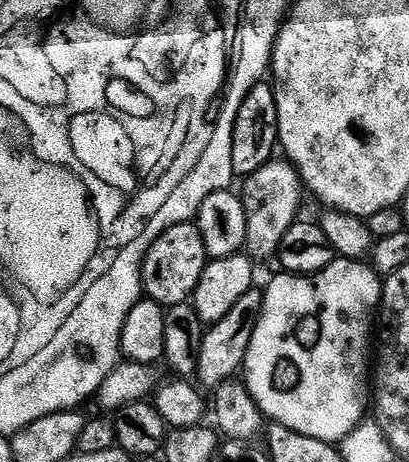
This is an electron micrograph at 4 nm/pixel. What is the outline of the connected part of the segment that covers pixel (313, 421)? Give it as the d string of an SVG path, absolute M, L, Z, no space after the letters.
M337 257L322 272L311 276L301 276L280 272L264 290L264 307L262 316L258 320L258 328L254 328L254 336L250 340L250 348L246 352L246 360L242 367L242 381L248 387L250 396L258 404L260 413L265 419L282 424L302 436L310 436L314 440L322 440L333 444L340 444L345 438L355 435L356 429L365 421L364 405L370 402L370 350L368 354L368 341L374 338L374 319L380 308L382 293L382 278L372 269L367 261L355 258Z

